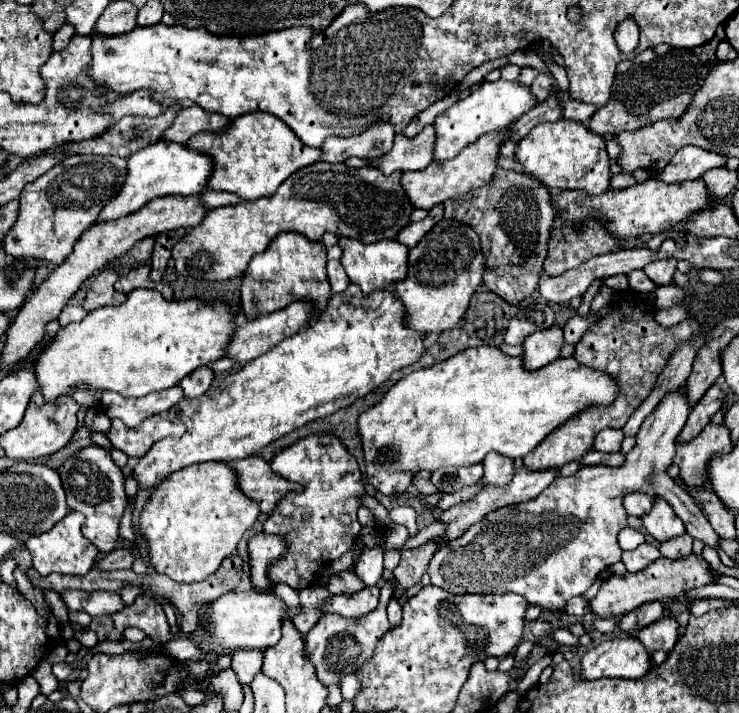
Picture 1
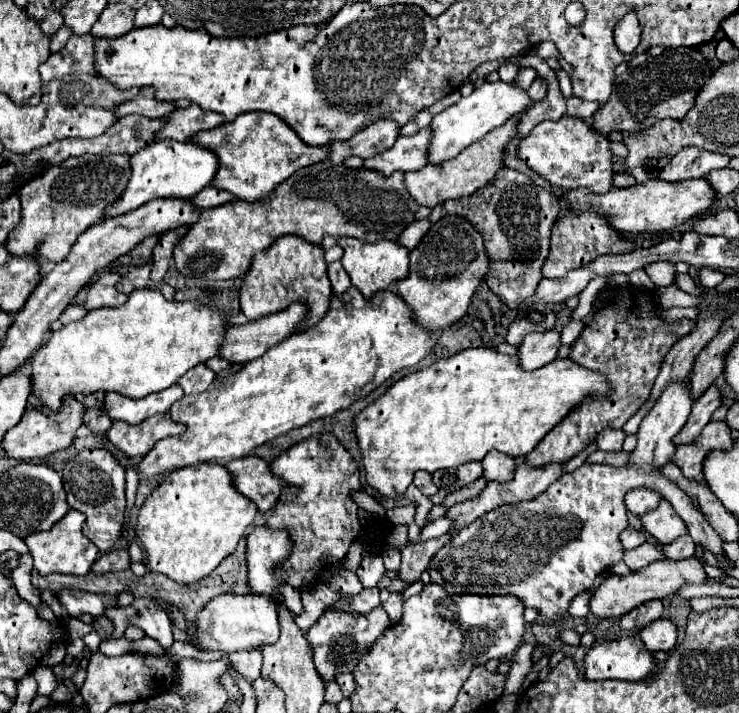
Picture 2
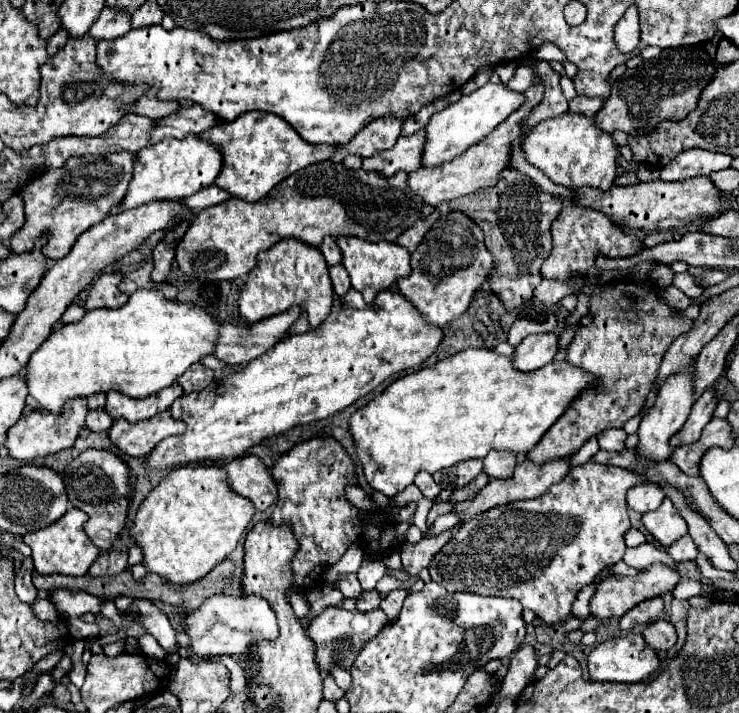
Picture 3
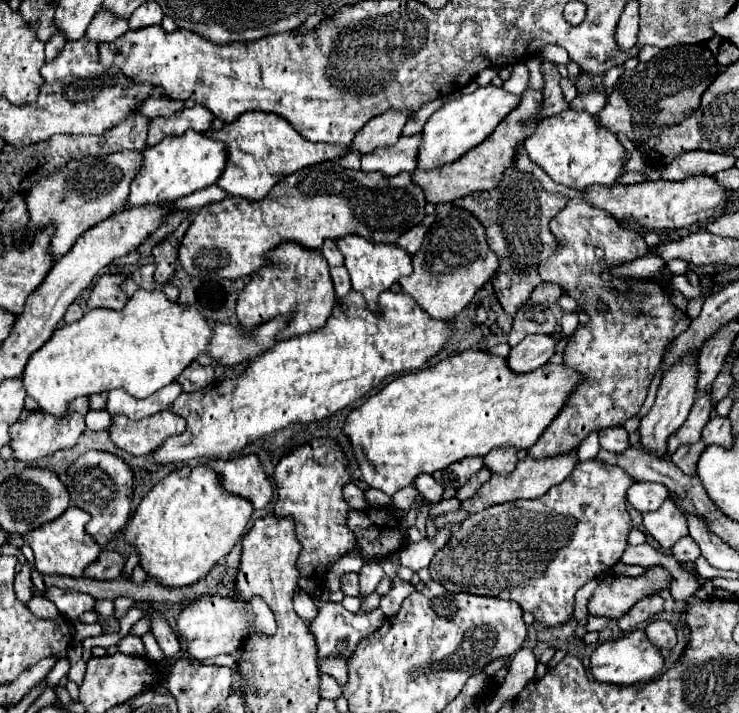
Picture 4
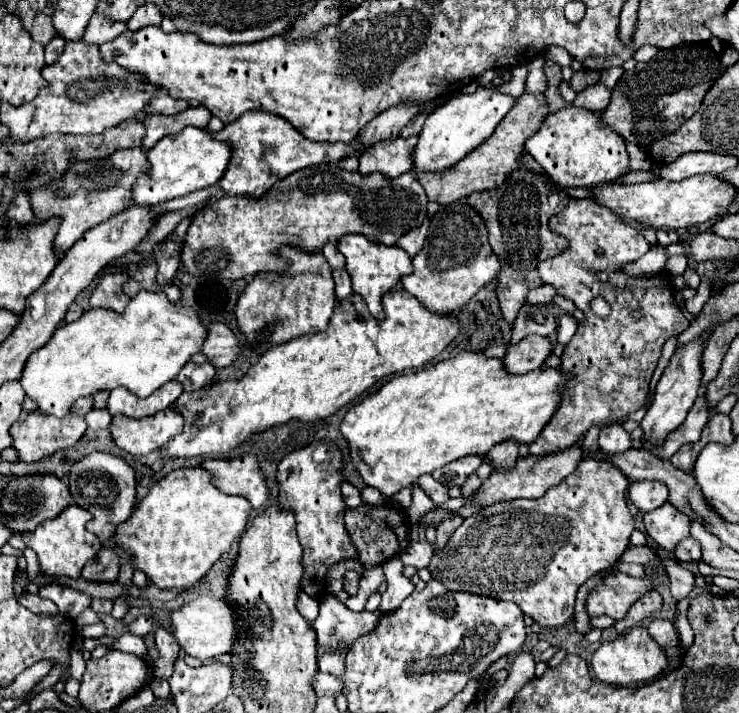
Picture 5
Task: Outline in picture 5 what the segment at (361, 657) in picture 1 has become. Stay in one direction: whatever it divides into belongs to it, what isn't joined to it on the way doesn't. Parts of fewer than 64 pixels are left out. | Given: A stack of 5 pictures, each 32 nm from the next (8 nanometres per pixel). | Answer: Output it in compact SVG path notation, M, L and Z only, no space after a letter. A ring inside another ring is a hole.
M332 594L326 596L320 604L320 614L312 622L316 632L316 642L322 652L344 650L348 652L352 644L372 632L380 622L380 612L352 612Z

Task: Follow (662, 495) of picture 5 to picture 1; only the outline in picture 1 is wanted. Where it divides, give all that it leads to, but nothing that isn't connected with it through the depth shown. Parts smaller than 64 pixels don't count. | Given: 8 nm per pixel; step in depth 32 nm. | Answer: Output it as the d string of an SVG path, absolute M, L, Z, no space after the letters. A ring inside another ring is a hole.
M632 492L628 496L624 496L624 510L628 516L644 516L650 508L652 508L652 500L654 496L648 496L648 494L642 494L642 492Z

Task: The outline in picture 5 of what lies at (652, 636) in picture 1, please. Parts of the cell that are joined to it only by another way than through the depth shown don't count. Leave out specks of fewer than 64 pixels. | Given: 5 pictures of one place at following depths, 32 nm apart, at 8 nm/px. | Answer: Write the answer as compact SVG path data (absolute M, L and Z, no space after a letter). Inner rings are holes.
M654 619L648 624L648 634L658 642L662 648L674 648L681 641L672 622L665 619Z

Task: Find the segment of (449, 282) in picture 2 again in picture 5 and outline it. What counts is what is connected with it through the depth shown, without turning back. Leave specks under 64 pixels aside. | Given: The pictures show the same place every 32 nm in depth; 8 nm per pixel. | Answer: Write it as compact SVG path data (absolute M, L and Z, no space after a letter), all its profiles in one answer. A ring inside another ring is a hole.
M464 202L448 204L442 212L434 214L424 246L414 256L412 266L414 272L400 280L404 290L438 316L450 316L458 312L500 272L500 260L488 244L488 230L484 228L484 222Z

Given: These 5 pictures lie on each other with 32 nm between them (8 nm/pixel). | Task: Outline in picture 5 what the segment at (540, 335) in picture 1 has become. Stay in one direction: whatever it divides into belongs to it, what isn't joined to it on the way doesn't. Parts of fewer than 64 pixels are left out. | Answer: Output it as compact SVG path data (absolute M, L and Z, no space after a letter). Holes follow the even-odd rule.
M526 336L520 344L508 346L504 366L512 374L526 374L540 368L552 354L552 340L546 336Z

